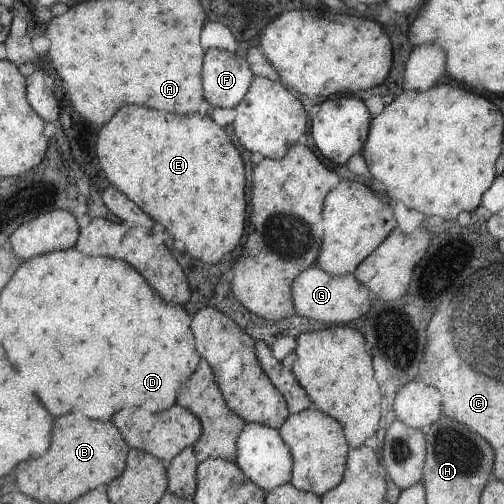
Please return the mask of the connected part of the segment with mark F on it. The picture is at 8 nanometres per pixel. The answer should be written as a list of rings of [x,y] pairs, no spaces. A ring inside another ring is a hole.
[[[222,49],[204,50],[201,83],[204,101],[211,107],[237,106],[254,80],[245,58]]]

